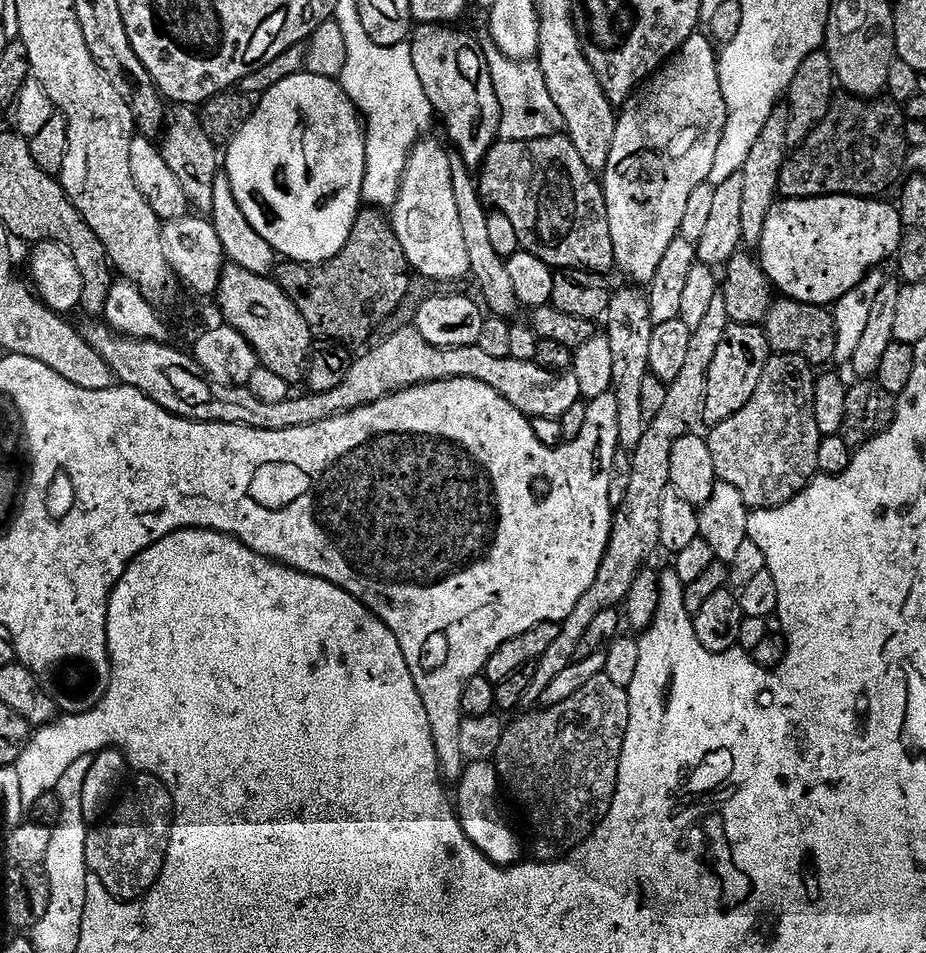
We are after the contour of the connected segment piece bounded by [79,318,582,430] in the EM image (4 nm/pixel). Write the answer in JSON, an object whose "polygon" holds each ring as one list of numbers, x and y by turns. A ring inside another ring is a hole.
{"polygon":[[96,318,85,319,85,324,79,325,80,336,94,350,98,350,100,357,112,367,112,375,125,388,133,388,146,398,158,402,162,410,166,410,175,416,181,416,184,420,200,420,203,424,241,424,250,426,254,430,294,430,302,426,310,426,314,422,322,422,326,418,341,416,344,412,349,412,355,408,360,408,363,404,373,404,376,400,381,400,387,396,392,396,395,392,400,392,404,388,412,388,416,384,429,384,439,380,449,380,450,378,474,378,478,382,486,382,510,406,514,406,526,417,554,418,559,420,570,410,570,406,581,403,582,397,578,390,578,378,574,378,572,371,551,372,534,362,518,362,513,356,506,358,494,358,490,354,484,353,476,345,458,346,457,348,443,348,442,346,430,346,422,334,418,334,415,326,409,326,398,330,394,334,383,337,365,356,357,355,353,359,346,378,334,390,325,393,316,393,309,391,306,396,289,395,287,400,282,402,262,402,247,386,238,384,223,384,214,378,210,378,202,370,202,366,196,360,195,355,179,352,176,348,171,348,171,343,161,342,159,340,139,340,129,336,121,336,106,322,101,322]]}

